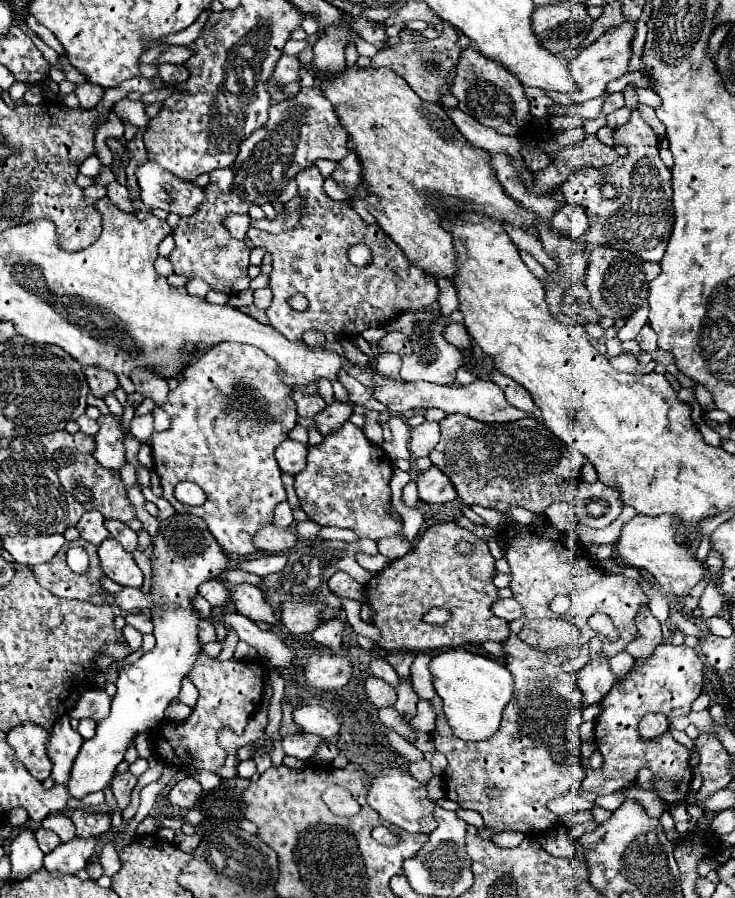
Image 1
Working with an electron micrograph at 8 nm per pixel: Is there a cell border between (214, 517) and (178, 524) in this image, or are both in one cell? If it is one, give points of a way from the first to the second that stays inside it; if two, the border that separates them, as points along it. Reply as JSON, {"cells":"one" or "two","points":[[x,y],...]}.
{"cells":"two","points":[[176,512],[201,517],[205,521],[206,526],[208,526],[209,531],[221,544],[223,551],[230,555]]}

